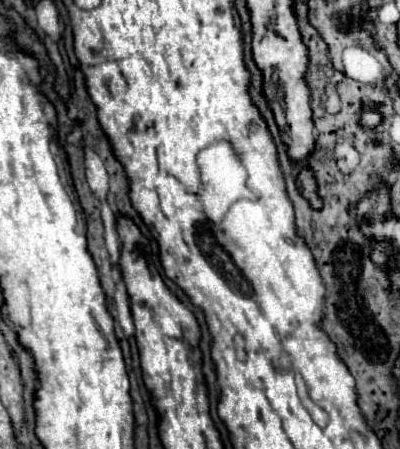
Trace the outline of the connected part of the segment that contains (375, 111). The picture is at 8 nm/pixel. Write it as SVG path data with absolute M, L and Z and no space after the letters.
M375 105L375 107L367 107L367 109L365 109L365 117L361 119L361 125L363 125L363 127L371 127L371 129L373 129L373 127L381 125L381 119L383 119L383 117L381 117L381 113L379 113L379 107L377 107L377 105Z

